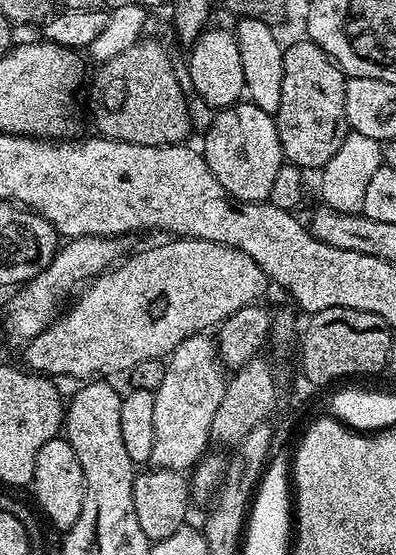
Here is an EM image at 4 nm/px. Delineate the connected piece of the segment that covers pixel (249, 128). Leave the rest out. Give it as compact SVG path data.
M252 101L222 107L214 115L217 116L210 121L205 135L203 154L211 173L215 173L215 181L233 199L244 203L266 202L283 162L276 118Z

